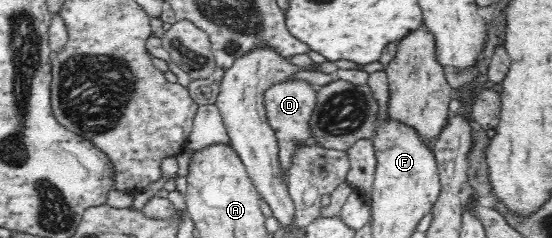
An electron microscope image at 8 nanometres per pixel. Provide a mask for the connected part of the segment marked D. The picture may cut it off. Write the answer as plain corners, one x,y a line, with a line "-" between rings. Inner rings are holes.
288,80
287,82
280,81
265,91
266,118
268,118
268,124
272,126
276,138
278,138
278,158
280,158
284,182
286,182
286,173
289,170
291,157
296,151
296,146
317,145
316,139
311,136
308,121
314,112
314,107
316,107
318,88
317,85
312,85
305,80

